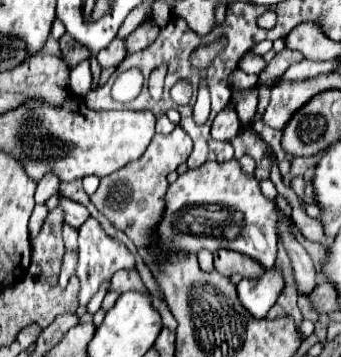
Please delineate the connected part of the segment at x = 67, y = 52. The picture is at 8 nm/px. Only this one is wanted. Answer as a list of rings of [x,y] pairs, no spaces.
[[[65,33],[61,37],[61,57],[69,67],[75,67],[81,61],[89,59],[89,49],[85,49],[81,43],[73,41],[73,37],[69,37],[69,33]]]

